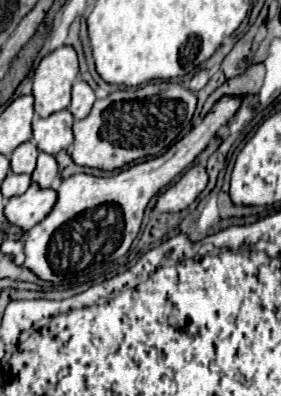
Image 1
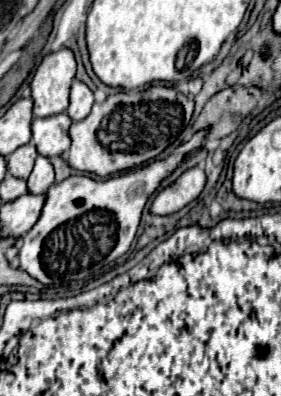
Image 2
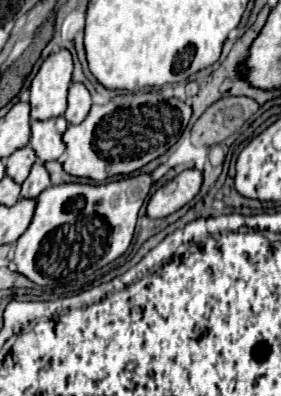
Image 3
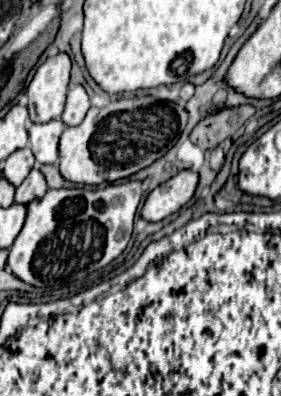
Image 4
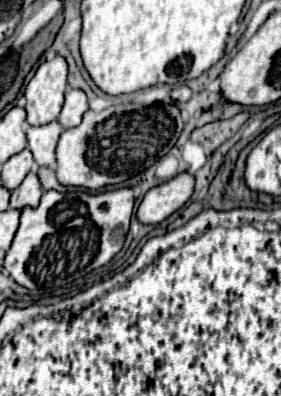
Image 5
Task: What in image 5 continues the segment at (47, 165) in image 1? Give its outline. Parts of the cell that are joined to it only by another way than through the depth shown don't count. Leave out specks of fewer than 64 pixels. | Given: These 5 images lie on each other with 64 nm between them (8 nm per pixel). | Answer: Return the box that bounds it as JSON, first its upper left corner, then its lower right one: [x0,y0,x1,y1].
[10,172,44,210]

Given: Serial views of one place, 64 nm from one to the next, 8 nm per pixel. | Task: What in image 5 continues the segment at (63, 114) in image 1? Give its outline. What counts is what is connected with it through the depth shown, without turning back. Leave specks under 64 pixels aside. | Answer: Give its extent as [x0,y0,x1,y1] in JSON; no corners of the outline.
[26,120,64,168]

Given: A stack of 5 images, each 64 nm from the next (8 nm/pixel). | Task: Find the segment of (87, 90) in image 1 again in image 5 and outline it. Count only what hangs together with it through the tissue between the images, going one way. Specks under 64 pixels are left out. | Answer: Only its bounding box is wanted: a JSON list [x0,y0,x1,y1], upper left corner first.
[58,88,88,128]

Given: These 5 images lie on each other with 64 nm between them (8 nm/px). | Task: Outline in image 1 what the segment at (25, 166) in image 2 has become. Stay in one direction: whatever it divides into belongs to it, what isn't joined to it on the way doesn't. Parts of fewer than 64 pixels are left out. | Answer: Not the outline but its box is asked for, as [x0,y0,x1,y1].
[10,140,38,174]

